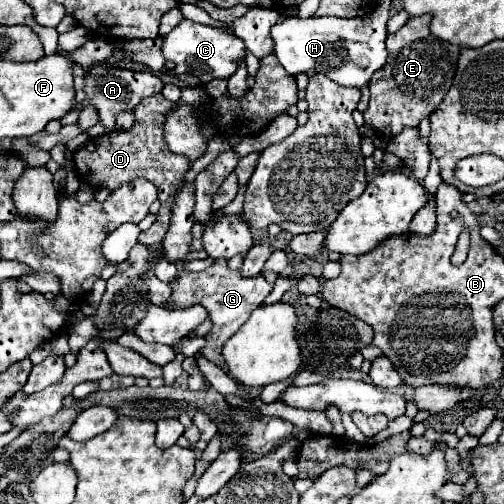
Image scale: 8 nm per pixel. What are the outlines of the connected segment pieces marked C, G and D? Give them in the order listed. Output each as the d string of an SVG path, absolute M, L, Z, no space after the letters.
M182 19L182 23L164 37L162 53L166 61L176 63L176 69L174 69L176 73L194 75L206 85L212 79L230 79L246 57L246 45L242 39L228 33L226 29Z
M218 259L212 267L204 271L188 271L182 269L176 273L176 281L170 283L172 287L172 309L188 309L192 305L202 305L208 311L208 319L212 321L212 329L206 335L206 347L200 351L208 361L224 369L222 359L222 347L228 337L232 337L242 323L250 317L250 313L264 303L264 299L270 295L272 285L262 277L242 277L240 271L232 271L228 267L228 259Z
M152 95L148 99L142 99L140 105L136 107L136 123L130 131L110 131L100 137L88 139L88 143L74 153L74 163L76 171L84 171L80 181L88 181L92 187L108 187L110 191L118 189L120 185L144 177L150 183L156 185L158 189L158 199L162 203L160 213L154 221L154 225L146 231L140 233L138 241L144 245L156 245L162 243L168 223L170 223L170 213L172 213L172 203L178 193L178 185L184 179L186 171L192 167L184 155L172 155L168 147L164 147L164 119L168 117L168 111L176 107L172 101L164 99L164 95Z

